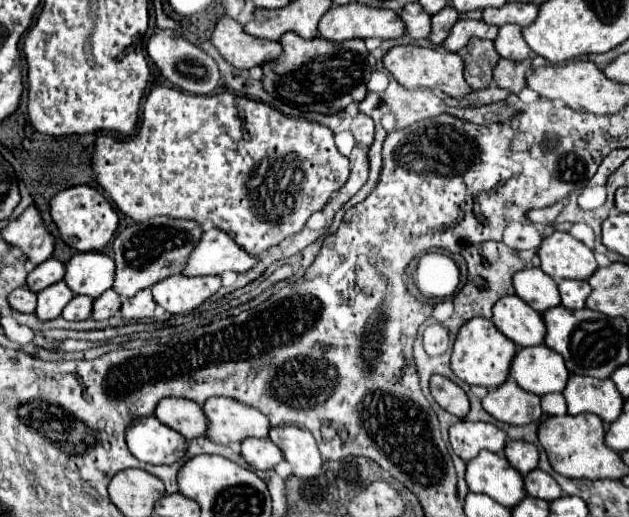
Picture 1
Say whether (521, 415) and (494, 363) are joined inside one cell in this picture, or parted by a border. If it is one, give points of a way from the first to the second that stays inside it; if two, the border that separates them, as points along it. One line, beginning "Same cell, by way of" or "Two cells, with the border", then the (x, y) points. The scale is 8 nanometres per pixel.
Two cells, with the border (489, 390), (499, 387), (499, 385), (502, 385), (509, 377)

